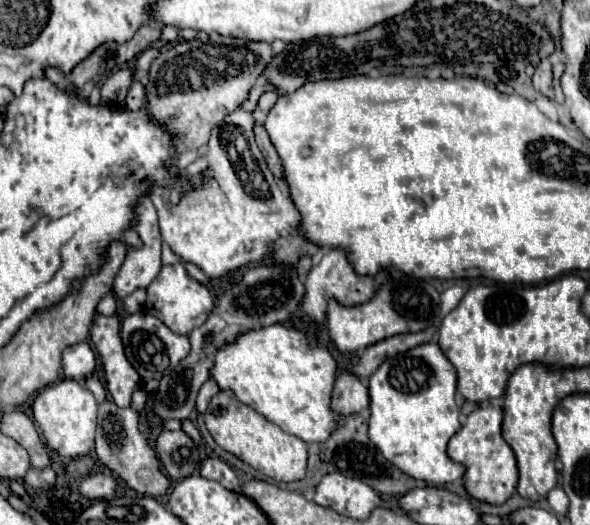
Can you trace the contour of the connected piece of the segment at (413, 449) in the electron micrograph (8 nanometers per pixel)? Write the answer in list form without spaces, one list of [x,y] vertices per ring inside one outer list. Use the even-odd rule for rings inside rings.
[[[436,342],[420,344],[412,350],[406,350],[390,360],[384,360],[380,368],[368,380],[370,388],[370,420],[368,420],[368,436],[374,446],[394,464],[398,470],[406,472],[412,478],[426,480],[428,484],[448,484],[464,474],[464,466],[456,464],[446,454],[448,440],[460,430],[458,406],[456,406],[456,370],[450,360],[442,354]]]

